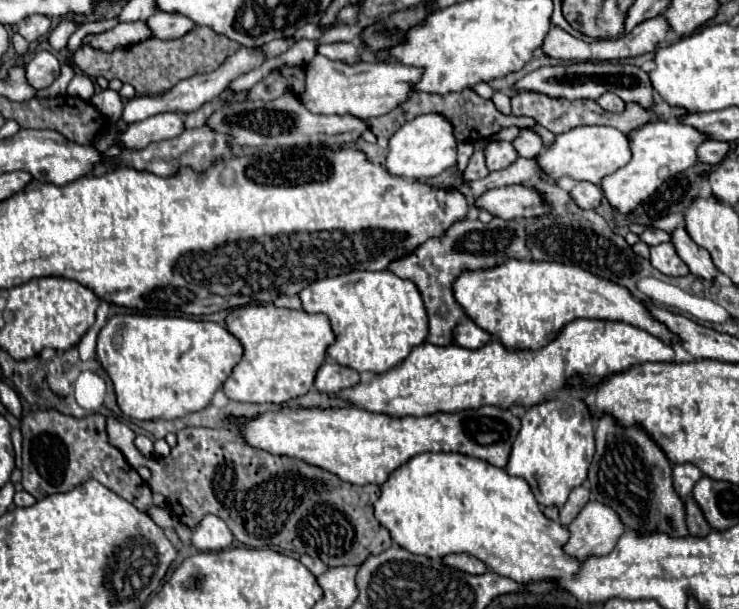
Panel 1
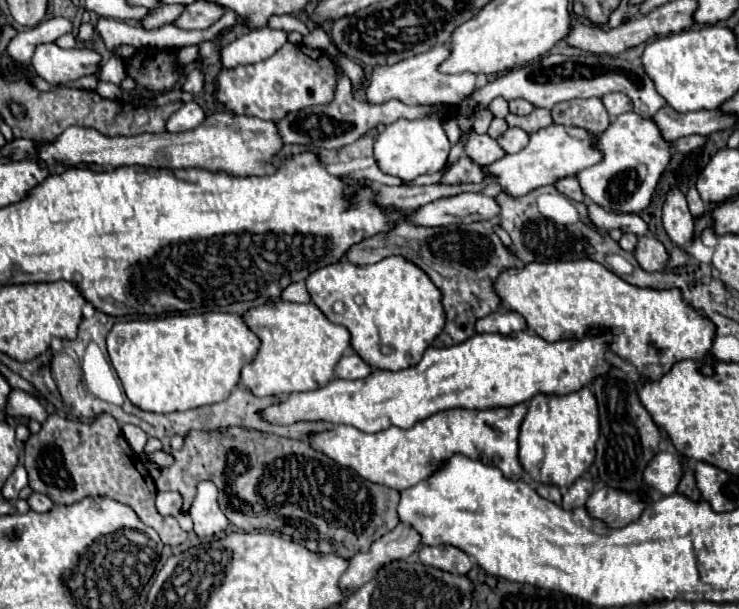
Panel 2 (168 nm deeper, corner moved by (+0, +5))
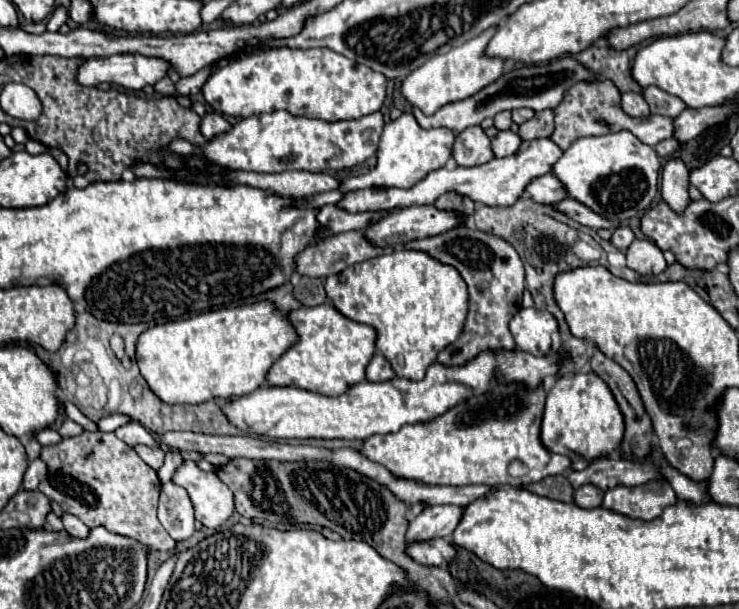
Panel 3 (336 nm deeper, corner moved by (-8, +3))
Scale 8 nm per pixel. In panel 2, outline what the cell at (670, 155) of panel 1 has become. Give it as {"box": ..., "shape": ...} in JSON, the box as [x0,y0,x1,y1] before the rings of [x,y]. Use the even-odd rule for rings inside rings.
{"box":[578,112,674,212],"shape":[[[636,112],[618,116],[614,124],[598,138],[598,146],[604,152],[604,160],[578,174],[584,194],[606,208],[608,212],[640,212],[650,204],[656,184],[672,160],[674,146],[662,138],[662,130],[652,118],[642,118]]]}

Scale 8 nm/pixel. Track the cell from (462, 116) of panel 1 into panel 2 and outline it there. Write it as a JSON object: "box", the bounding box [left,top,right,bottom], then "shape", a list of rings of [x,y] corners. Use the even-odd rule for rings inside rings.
{"box":[506,108,552,134],"shape":[[[536,108],[532,114],[528,116],[514,116],[514,114],[508,114],[506,116],[506,122],[508,126],[518,126],[522,130],[526,130],[528,134],[532,132],[538,132],[546,126],[552,124],[552,116],[550,116],[550,110],[544,110],[544,108]]]}

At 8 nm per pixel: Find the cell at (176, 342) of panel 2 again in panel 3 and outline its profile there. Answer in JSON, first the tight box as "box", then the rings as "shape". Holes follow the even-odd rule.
{"box":[136,300,298,404],"shape":[[[260,300],[258,304],[208,310],[157,324],[140,336],[136,358],[142,376],[160,400],[168,404],[200,404],[212,398],[234,398],[254,392],[266,382],[270,366],[296,342],[298,334],[288,314],[278,310],[272,300]]]}

